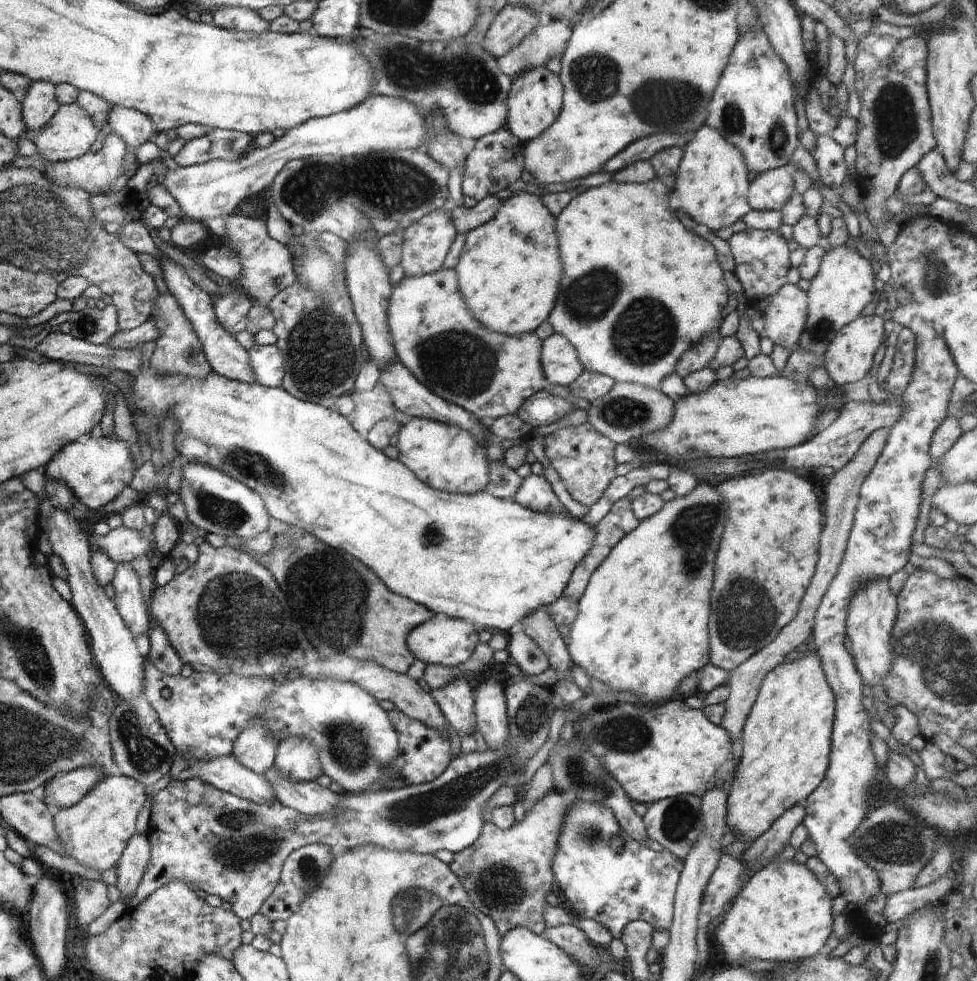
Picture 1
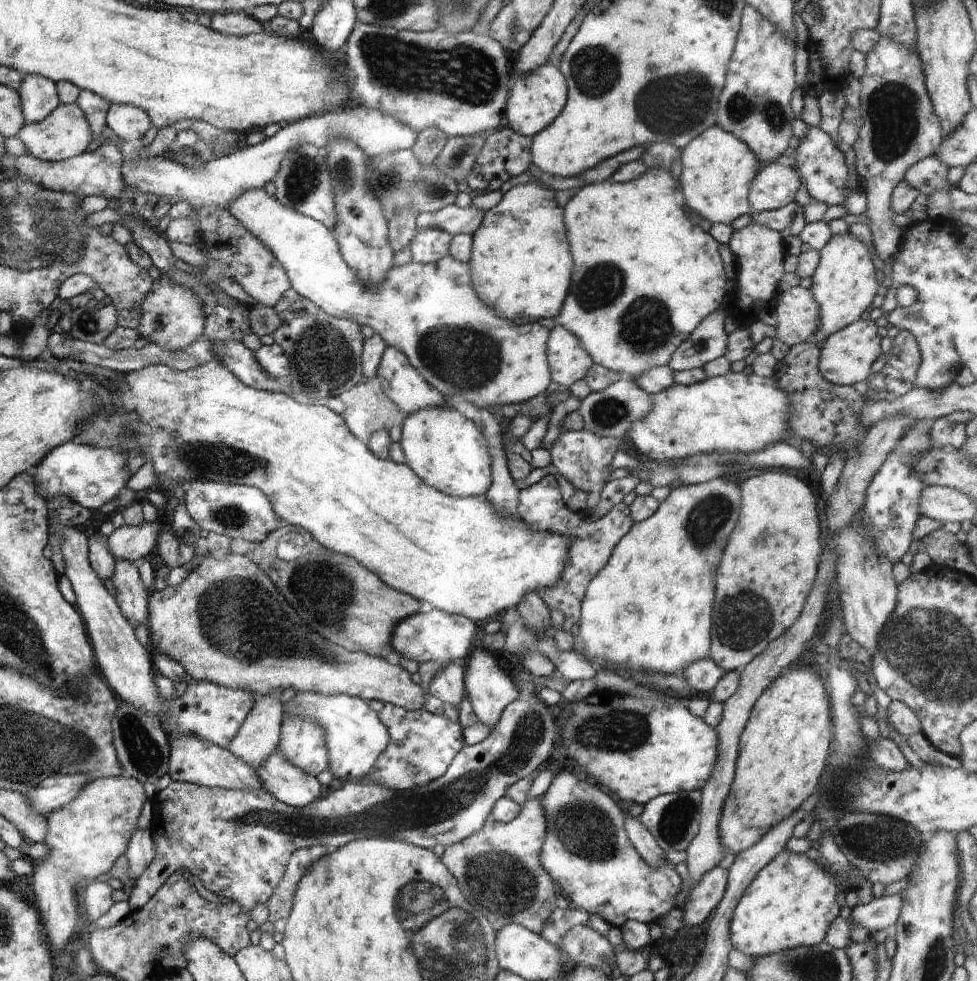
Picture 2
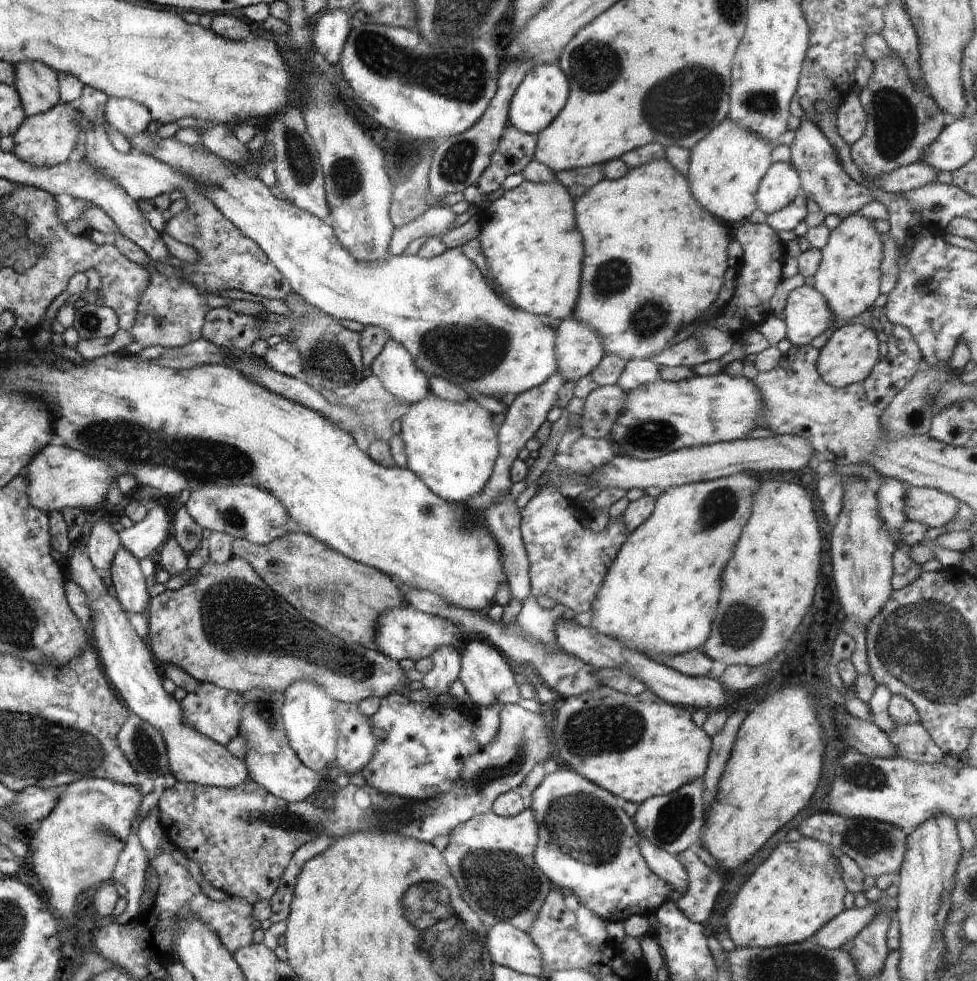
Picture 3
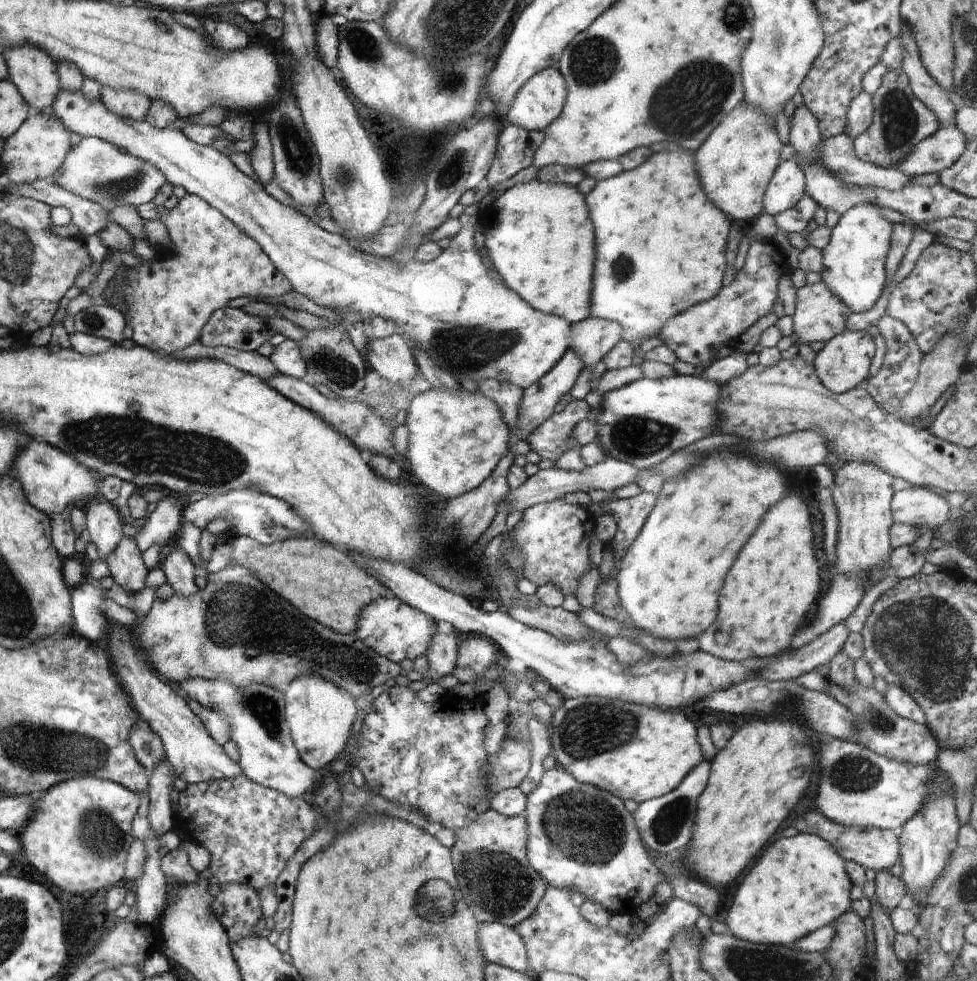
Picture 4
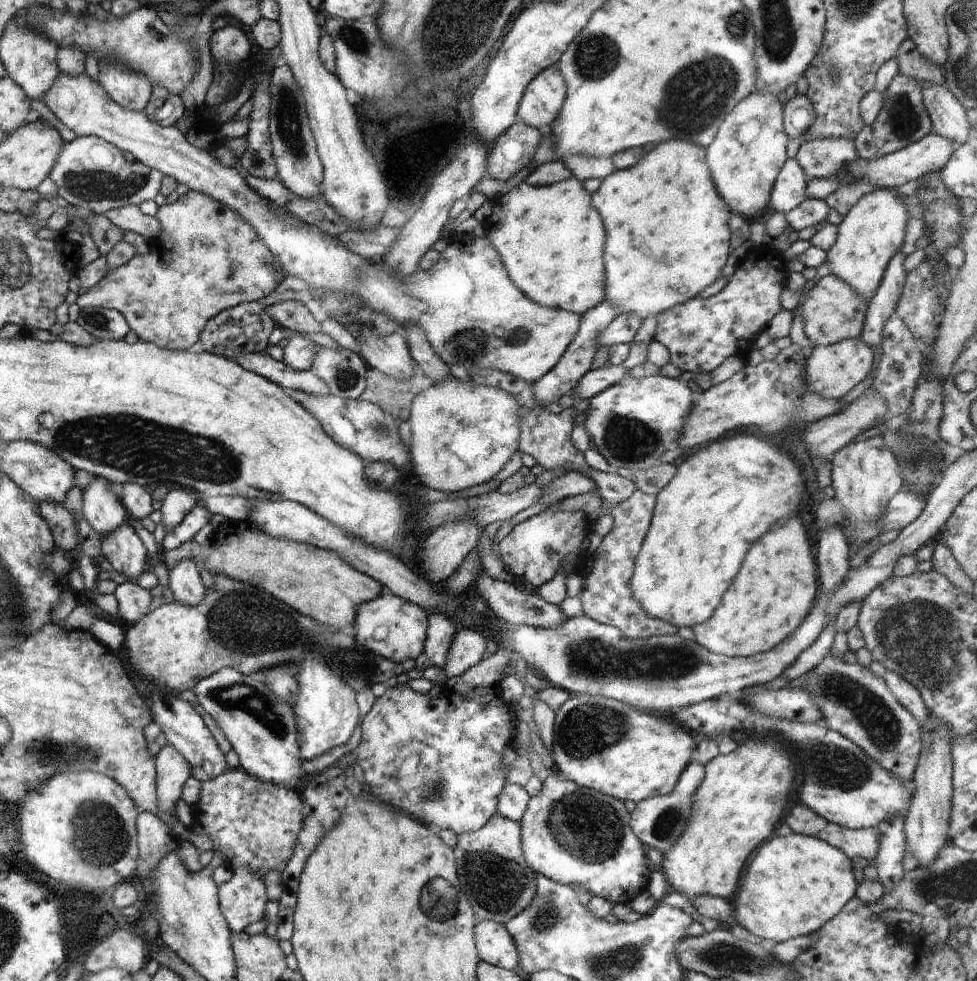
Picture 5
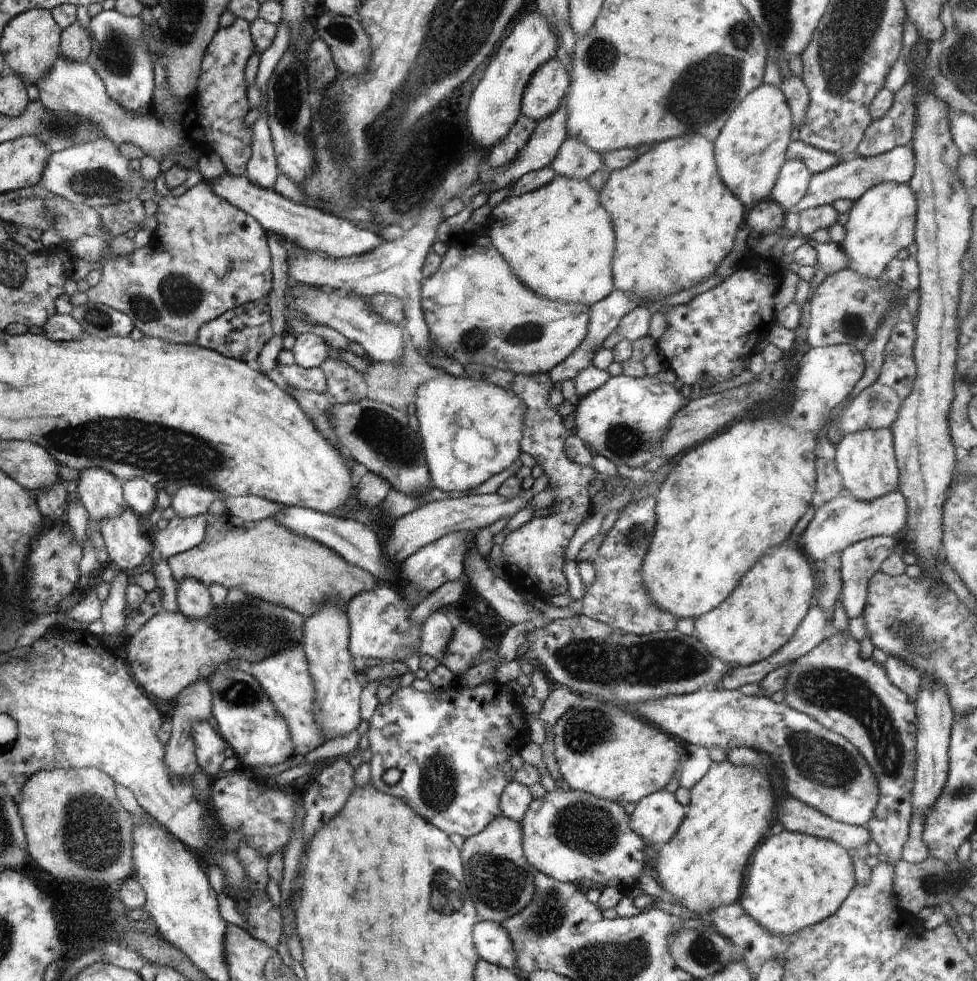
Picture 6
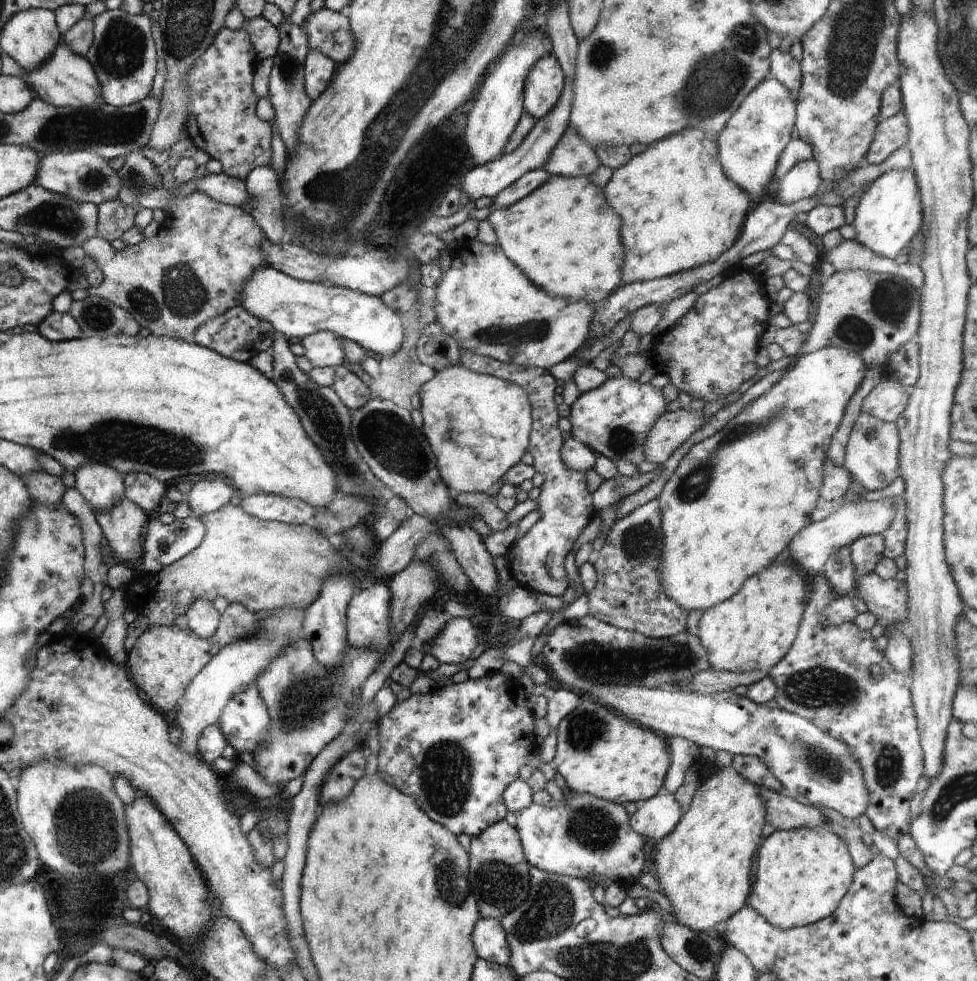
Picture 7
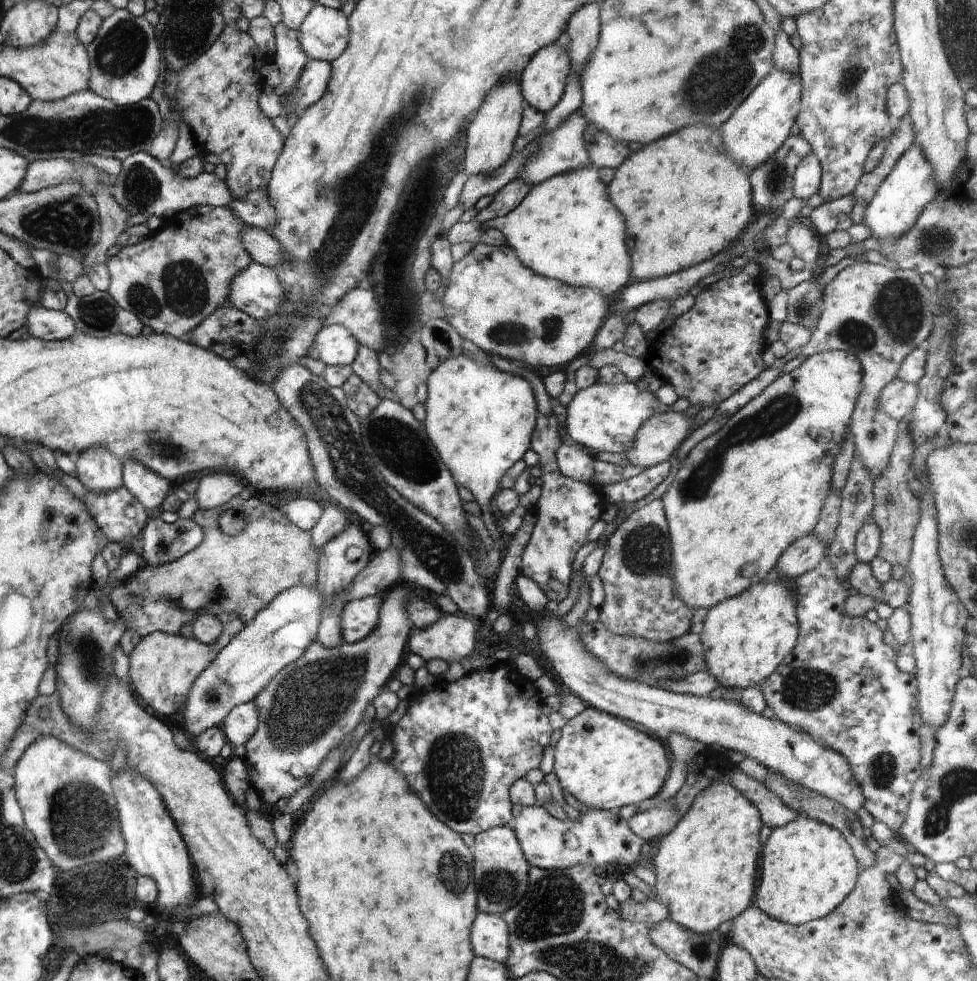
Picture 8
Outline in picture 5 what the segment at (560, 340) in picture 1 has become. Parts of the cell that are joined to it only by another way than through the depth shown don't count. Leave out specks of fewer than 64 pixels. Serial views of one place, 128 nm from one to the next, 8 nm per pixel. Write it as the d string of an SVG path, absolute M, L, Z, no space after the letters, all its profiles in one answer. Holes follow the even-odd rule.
M632 312L620 313L598 336L599 346L614 346L614 344L629 344L640 329L643 321L638 314Z

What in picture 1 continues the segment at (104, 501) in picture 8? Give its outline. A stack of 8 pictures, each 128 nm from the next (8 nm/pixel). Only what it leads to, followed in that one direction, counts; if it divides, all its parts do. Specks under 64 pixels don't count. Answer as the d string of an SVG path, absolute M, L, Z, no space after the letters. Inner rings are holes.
M118 564L112 580L116 610L128 626L128 630L136 636L148 630L148 612L142 600L142 588L138 580L138 572L130 568L130 564Z

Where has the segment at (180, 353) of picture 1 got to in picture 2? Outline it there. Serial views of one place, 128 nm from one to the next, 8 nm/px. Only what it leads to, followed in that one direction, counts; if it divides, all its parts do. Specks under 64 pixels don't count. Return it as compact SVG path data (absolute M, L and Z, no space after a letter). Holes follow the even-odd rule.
M164 274L153 281L152 290L146 294L142 303L143 314L136 329L140 337L150 339L170 352L182 352L203 335L207 312L203 307L202 298L208 295L202 292L196 295L187 287L170 282Z

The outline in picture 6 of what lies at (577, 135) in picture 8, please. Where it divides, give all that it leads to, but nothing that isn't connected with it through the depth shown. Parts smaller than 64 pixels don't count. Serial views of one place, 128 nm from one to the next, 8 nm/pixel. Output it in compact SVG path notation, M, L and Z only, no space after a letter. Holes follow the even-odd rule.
M568 136L559 148L550 168L556 175L587 180L592 174L605 170L606 166L599 153L582 144L578 138Z

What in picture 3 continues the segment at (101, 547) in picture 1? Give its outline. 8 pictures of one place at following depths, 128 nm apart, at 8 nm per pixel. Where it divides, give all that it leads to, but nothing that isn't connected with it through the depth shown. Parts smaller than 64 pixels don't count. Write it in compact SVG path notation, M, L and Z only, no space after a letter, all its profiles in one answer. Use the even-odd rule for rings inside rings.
M156 504L143 521L120 531L121 548L136 558L144 558L159 549L171 537L170 528L173 523L166 511L163 505Z

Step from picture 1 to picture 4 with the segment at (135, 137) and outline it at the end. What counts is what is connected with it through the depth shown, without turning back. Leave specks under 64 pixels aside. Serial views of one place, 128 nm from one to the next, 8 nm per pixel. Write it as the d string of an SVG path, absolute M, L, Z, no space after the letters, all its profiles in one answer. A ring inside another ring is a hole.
M110 86L102 88L100 100L102 100L108 110L112 111L112 114L116 114L120 118L126 118L130 122L145 120L148 110L151 108L150 104L152 104L150 98L140 94L140 92L134 92L134 90L114 90Z

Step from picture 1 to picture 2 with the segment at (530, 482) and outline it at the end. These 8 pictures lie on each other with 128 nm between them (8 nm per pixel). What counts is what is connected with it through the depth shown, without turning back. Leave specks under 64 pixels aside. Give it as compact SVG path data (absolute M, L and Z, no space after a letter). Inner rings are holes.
M549 474L537 483L519 489L518 500L517 518L532 532L550 532L550 534L568 536L564 572L560 574L560 580L552 588L538 590L538 594L549 610L552 612L558 610L564 614L563 630L570 631L572 626L579 622L582 601L590 580L606 566L618 542L628 534L635 523L631 517L630 507L620 502L608 510L603 517L589 522L584 518L584 511L568 509L560 495L559 482L554 475Z

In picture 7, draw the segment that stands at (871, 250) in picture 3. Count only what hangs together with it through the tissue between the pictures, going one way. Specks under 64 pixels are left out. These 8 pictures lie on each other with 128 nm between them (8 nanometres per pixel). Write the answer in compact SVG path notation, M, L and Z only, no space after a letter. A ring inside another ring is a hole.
M908 166L906 170L890 170L876 178L858 202L856 218L853 222L854 230L856 230L856 241L862 243L862 246L866 246L868 250L872 250L874 254L882 257L895 257L916 234L920 233L923 228L923 218L922 196L918 190L918 178L914 168Z

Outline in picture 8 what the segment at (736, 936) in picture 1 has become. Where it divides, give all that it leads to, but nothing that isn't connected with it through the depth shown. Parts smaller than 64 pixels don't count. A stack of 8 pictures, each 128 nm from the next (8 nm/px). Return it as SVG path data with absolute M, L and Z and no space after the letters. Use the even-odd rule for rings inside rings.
M804 814L787 826L772 829L761 854L762 884L752 902L779 922L802 925L831 914L858 882L860 868L846 838L838 830Z

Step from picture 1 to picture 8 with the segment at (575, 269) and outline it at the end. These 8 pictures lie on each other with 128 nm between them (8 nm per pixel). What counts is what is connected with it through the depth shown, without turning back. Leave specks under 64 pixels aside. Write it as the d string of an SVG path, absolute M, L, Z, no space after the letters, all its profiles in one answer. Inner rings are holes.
M691 125L690 128L682 128L676 133L670 134L665 138L652 142L650 145L644 146L638 152L632 152L631 156L622 162L622 165L616 169L616 175L610 184L607 185L607 194L612 205L622 214L626 224L625 244L631 261L632 280L650 281L656 278L666 277L670 274L697 266L702 262L711 260L720 253L724 248L728 247L730 242L734 241L744 232L744 230L752 222L755 215L752 186L749 180L749 172L738 167L725 152L718 152L712 144L712 140L708 138L712 129L700 130L698 125Z

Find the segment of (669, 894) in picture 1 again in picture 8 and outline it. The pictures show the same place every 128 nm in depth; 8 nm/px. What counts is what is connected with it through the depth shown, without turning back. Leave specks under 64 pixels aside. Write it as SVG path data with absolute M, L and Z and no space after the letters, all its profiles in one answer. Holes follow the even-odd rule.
M513 805L511 812L514 822L516 822L513 830L514 835L530 867L537 867L543 870L565 870L576 866L586 866L592 870L606 867L612 874L617 875L620 866L626 866L626 871L638 866L641 848L645 841L632 833L628 820L619 816L615 810L590 807L586 814L581 814L576 820L571 820L569 817L566 819L553 818L543 807L538 807L537 805Z

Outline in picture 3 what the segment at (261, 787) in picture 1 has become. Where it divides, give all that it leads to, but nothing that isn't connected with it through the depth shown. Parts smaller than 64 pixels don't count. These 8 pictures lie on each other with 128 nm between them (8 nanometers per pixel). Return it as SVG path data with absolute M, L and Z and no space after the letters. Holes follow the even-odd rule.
M72 547L67 555L66 567L69 580L74 581L86 594L88 605L92 610L92 627L90 632L94 644L97 644L97 656L104 662L104 672L118 694L128 703L130 710L135 712L144 722L154 726L166 745L169 769L174 778L183 783L194 783L204 786L230 788L240 786L249 778L245 761L232 756L228 749L208 736L196 732L182 718L179 702L162 687L164 677L159 666L152 664L152 654L140 640L140 635L128 622L128 614L122 603L108 594L102 578L96 574L94 563L88 560L86 548Z

